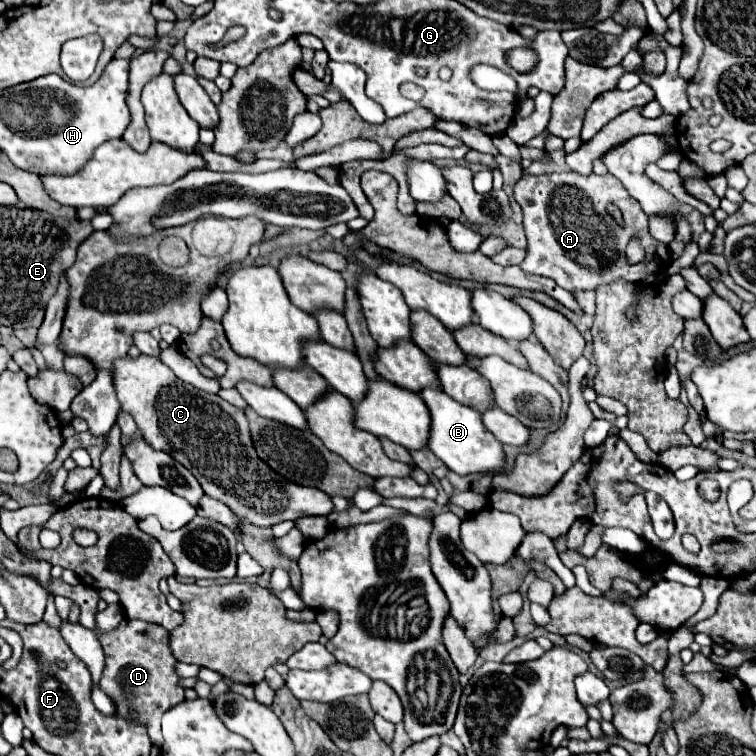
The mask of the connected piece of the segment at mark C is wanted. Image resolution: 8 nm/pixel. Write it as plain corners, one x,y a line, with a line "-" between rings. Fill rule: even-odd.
140,354
138,358
120,358
112,366
118,402
124,412
132,414
144,440
176,456
188,468
202,490
224,502
234,514
260,528
270,528
284,520
300,516
326,516
332,512
332,500
318,488
300,486
280,478
264,460
256,456
248,418
244,410
224,402
216,394
196,390
176,378
176,374
158,358

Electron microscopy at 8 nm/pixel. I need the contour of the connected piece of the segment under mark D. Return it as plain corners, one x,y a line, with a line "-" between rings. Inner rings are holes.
122,620
116,630
102,634
98,640
106,654
100,688
112,698
116,714
124,716
124,720
140,720
140,724
148,730
150,742
154,746
162,746
162,714
186,700
186,688
180,686
182,678
176,672
178,660
172,658
172,648
168,646
168,630
142,620

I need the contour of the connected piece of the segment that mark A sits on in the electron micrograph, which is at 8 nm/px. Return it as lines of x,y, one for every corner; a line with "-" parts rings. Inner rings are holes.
560,172
526,176
516,182
514,198
522,206
528,243
528,253
520,268
528,274
548,276
568,292
596,290
596,286
614,282
616,278
638,284
646,278
644,270
648,262
658,256
662,246
656,242
656,238
652,238
648,230
648,216
640,204
612,174
580,176
576,172
-
608,204
614,204
618,210
622,210
622,224
608,214
-
634,234
642,238
642,246
648,250
646,260
638,264
630,264
624,254

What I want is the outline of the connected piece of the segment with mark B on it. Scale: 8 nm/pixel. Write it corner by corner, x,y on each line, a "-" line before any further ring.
424,390
422,400
426,402
430,416
432,416
432,428
428,438
428,448
456,474
468,476
468,474
498,474
506,468
506,454
502,450
502,444
484,430
482,414
476,412
470,406
464,406
450,398
444,392
438,390

